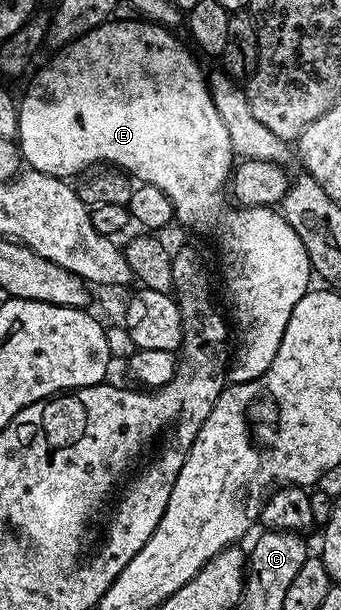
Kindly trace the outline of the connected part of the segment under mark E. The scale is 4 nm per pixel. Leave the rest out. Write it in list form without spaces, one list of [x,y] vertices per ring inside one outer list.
[[[116,21],[103,22],[69,46],[57,49],[53,53],[56,55],[31,75],[32,83],[24,99],[21,97],[18,102],[20,157],[27,169],[65,180],[75,179],[87,166],[97,162],[111,162],[143,185],[162,188],[172,202],[177,223],[212,234],[220,253],[220,274],[224,277],[224,294],[228,297],[227,313],[234,327],[234,353],[230,358],[227,381],[239,384],[258,380],[266,368],[274,364],[278,344],[282,344],[286,324],[290,324],[290,312],[294,312],[294,304],[308,293],[308,281],[314,278],[306,248],[302,248],[298,232],[286,224],[279,209],[224,206],[226,194],[220,189],[229,185],[234,169],[230,132],[226,132],[226,124],[222,124],[218,110],[214,108],[205,71],[200,71],[196,63],[197,55],[191,49],[188,51],[172,35],[175,33],[171,29],[155,22]]]

